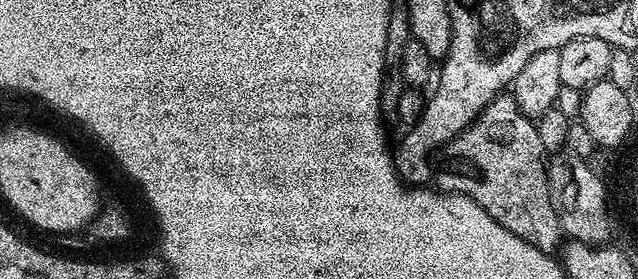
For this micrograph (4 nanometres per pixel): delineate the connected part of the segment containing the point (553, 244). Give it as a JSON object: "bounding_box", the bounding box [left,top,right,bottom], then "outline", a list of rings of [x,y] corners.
{"bounding_box":[435,94,562,253],"outline":[[[512,94],[492,99],[466,131],[445,144],[443,154],[441,172],[435,175],[440,190],[474,199],[503,229],[523,237],[535,249],[553,253],[562,246],[561,222],[549,192],[547,148],[539,141],[536,122],[521,112]]]}

